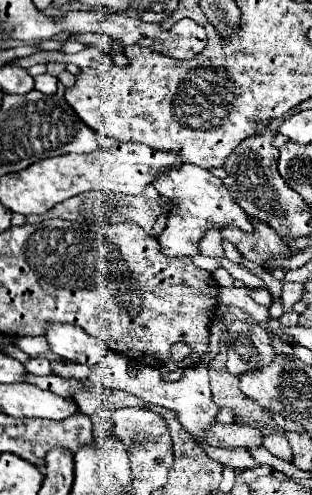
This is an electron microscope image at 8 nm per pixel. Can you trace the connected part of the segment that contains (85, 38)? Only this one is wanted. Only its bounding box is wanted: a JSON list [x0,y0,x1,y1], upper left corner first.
[68,33,112,54]

